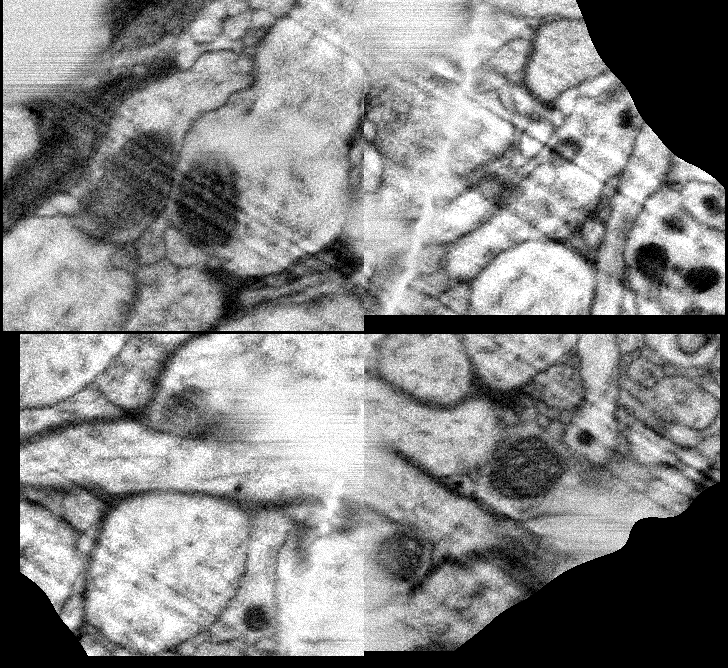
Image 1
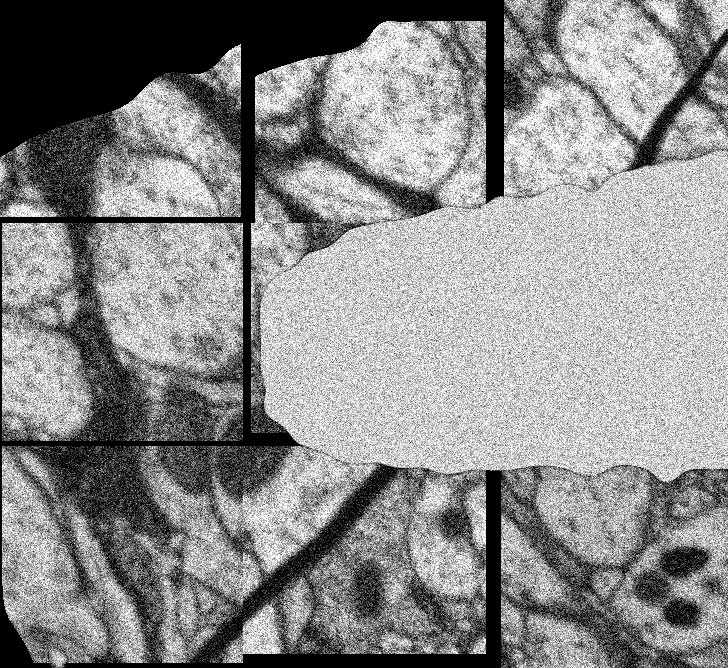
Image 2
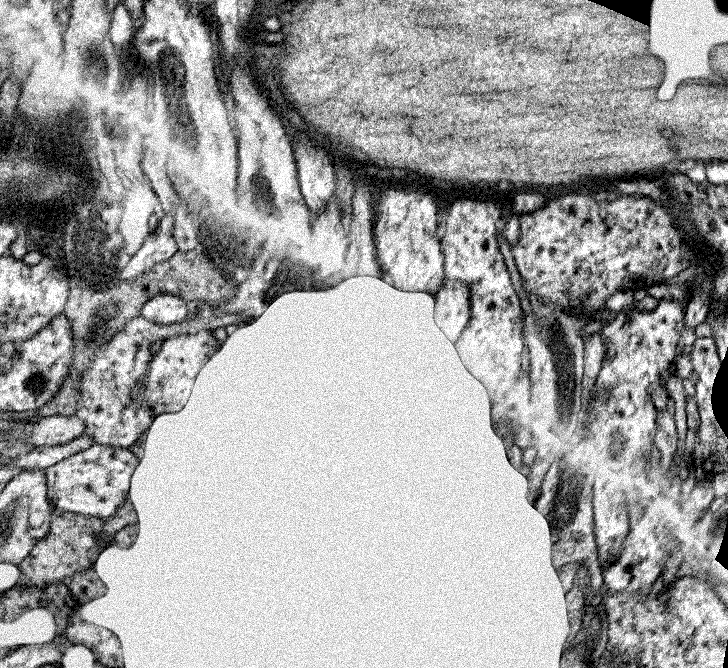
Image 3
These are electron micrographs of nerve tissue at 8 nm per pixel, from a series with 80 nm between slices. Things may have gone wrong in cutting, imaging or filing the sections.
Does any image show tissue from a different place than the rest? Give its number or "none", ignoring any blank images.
3

